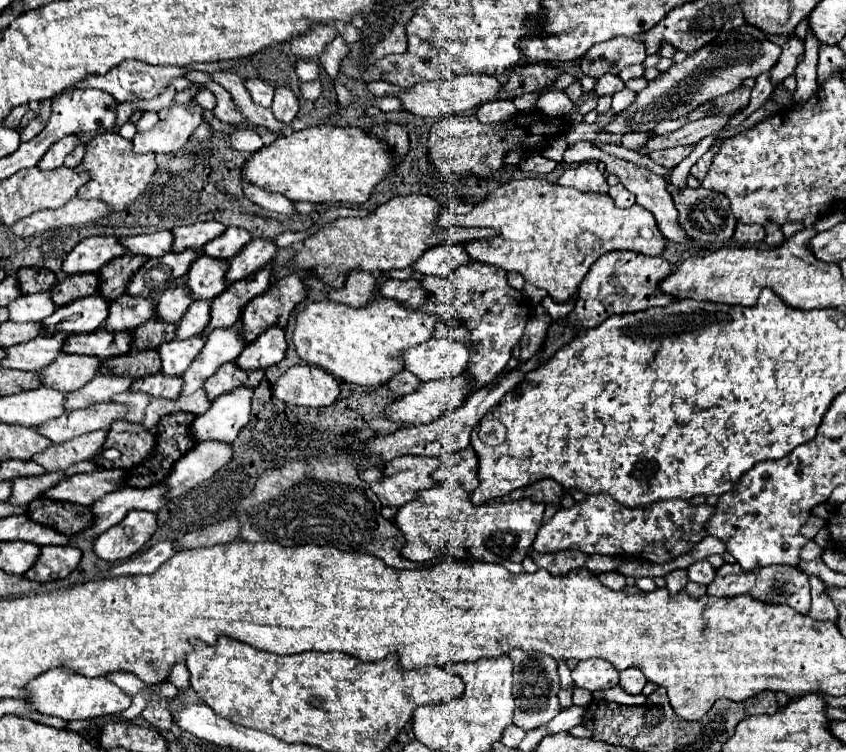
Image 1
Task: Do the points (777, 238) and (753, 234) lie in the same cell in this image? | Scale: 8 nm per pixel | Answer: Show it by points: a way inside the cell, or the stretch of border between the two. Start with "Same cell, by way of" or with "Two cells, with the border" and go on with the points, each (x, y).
Two cells, with the border (764, 226), (764, 230), (766, 233), (764, 241)

